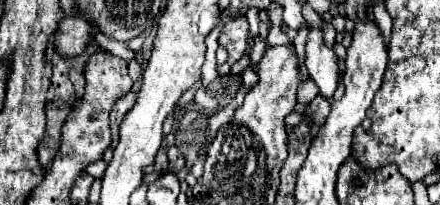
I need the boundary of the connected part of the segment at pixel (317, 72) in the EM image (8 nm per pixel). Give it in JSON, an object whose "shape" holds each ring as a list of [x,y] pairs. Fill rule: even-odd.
{"shape":[[[312,28],[306,42],[306,66],[310,80],[318,86],[324,98],[332,98],[338,86],[338,56],[332,48],[326,48],[322,32]]]}

